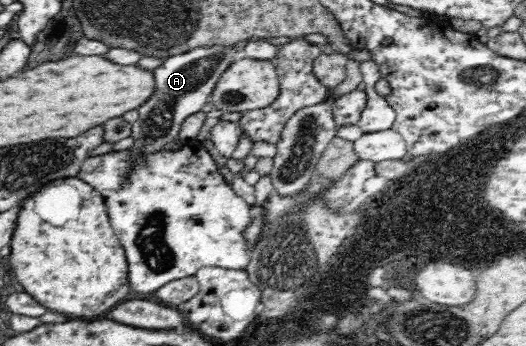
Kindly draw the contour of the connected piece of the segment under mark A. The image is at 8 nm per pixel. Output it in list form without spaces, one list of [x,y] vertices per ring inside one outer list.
[[[245,41],[231,46],[197,47],[186,53],[167,57],[156,67],[153,71],[154,95],[150,96],[150,99],[139,107],[138,114],[140,114],[140,117],[132,124],[131,136],[134,139],[134,145],[131,146],[131,151],[148,155],[148,153],[154,153],[154,151],[162,151],[164,145],[178,139],[184,121],[190,115],[201,111],[202,107],[208,102],[210,95],[214,93],[214,87],[216,87],[220,76],[230,67],[231,63],[245,57],[244,45]]]

